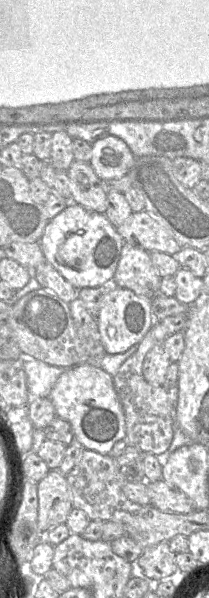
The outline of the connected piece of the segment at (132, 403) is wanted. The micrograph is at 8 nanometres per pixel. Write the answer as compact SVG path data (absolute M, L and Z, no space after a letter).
M150 329L138 344L137 351L120 366L116 375L113 376L114 388L125 415L127 445L134 445L141 452L151 453L155 456L164 453L169 448L175 431L174 408L169 401L167 390L162 386L150 385L142 373L144 358L157 343L163 342L157 342Z

